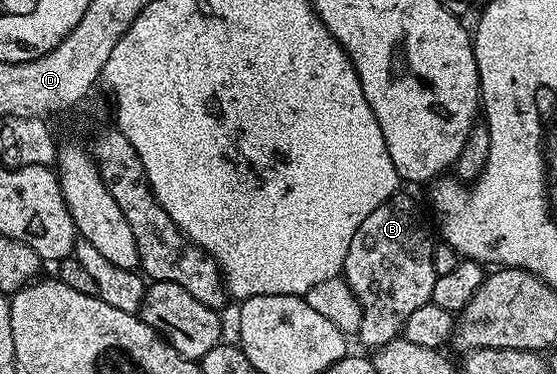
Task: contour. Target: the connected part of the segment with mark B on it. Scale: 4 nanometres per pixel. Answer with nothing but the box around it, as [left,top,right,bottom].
[342,194,436,350]

